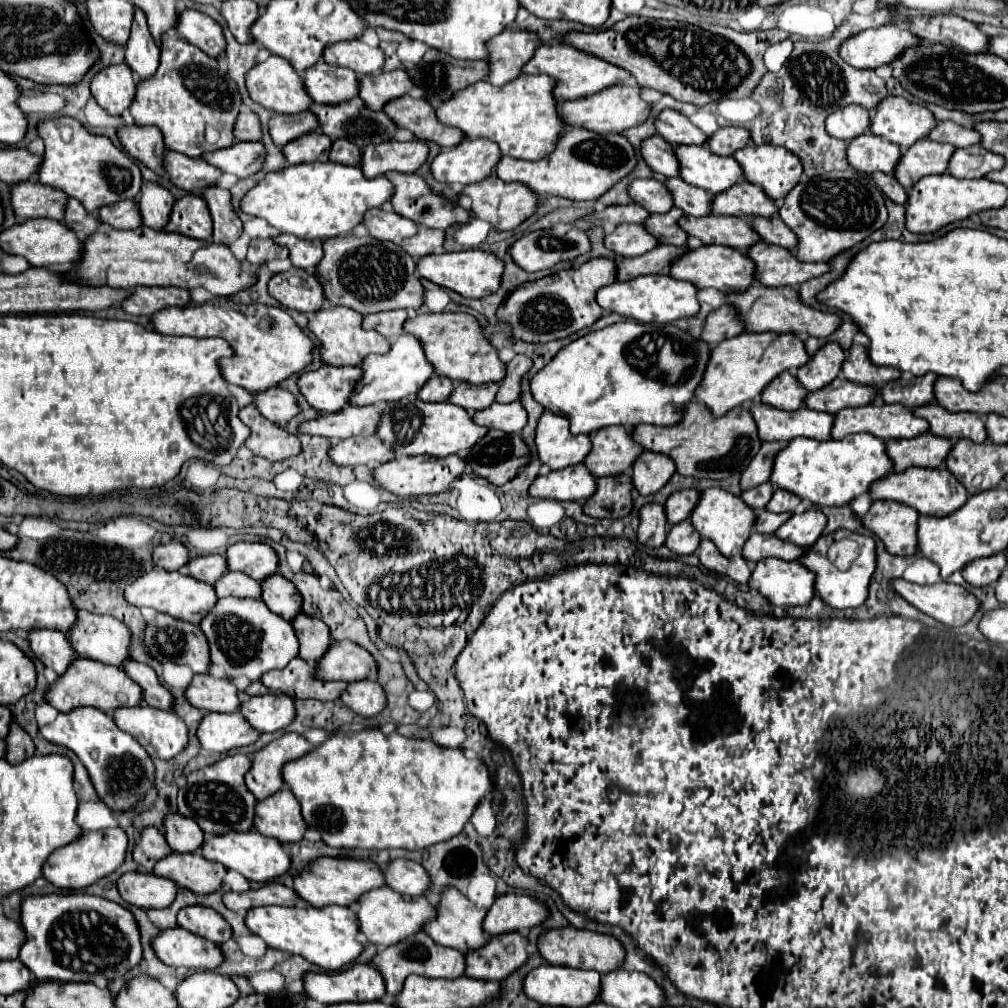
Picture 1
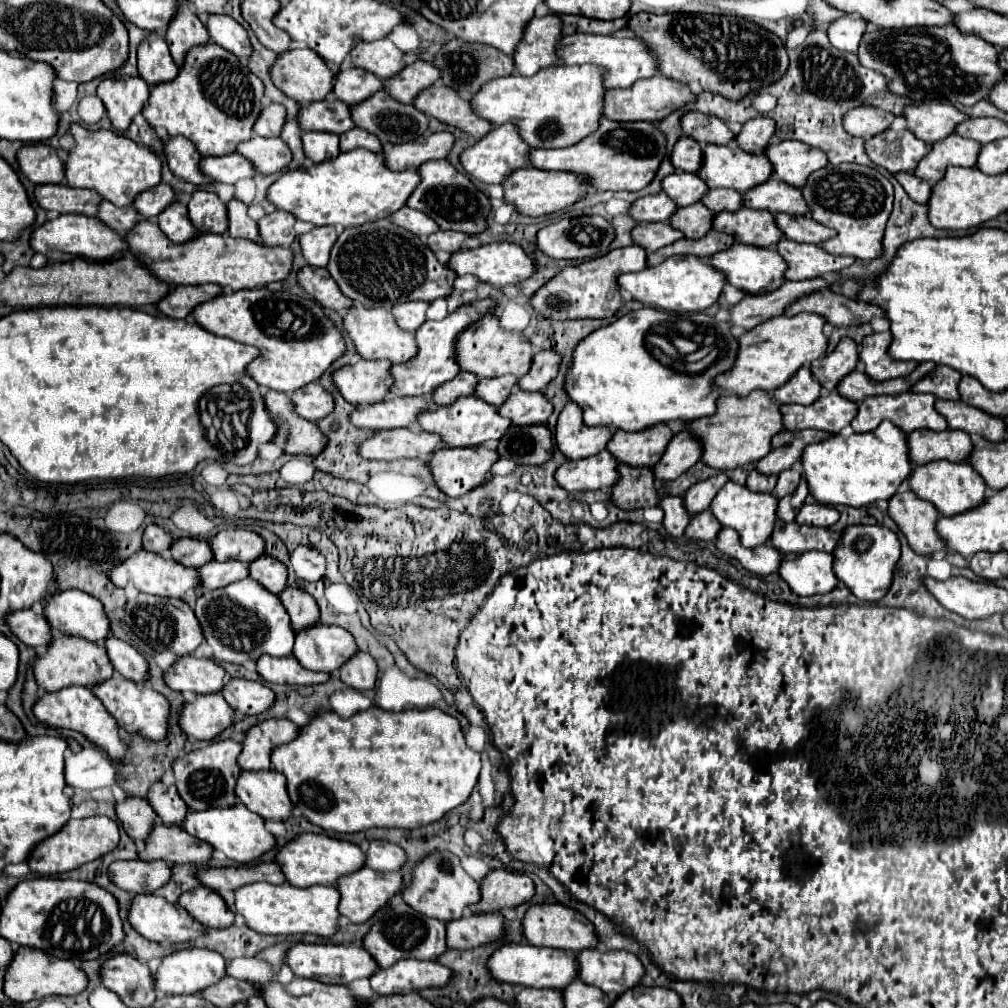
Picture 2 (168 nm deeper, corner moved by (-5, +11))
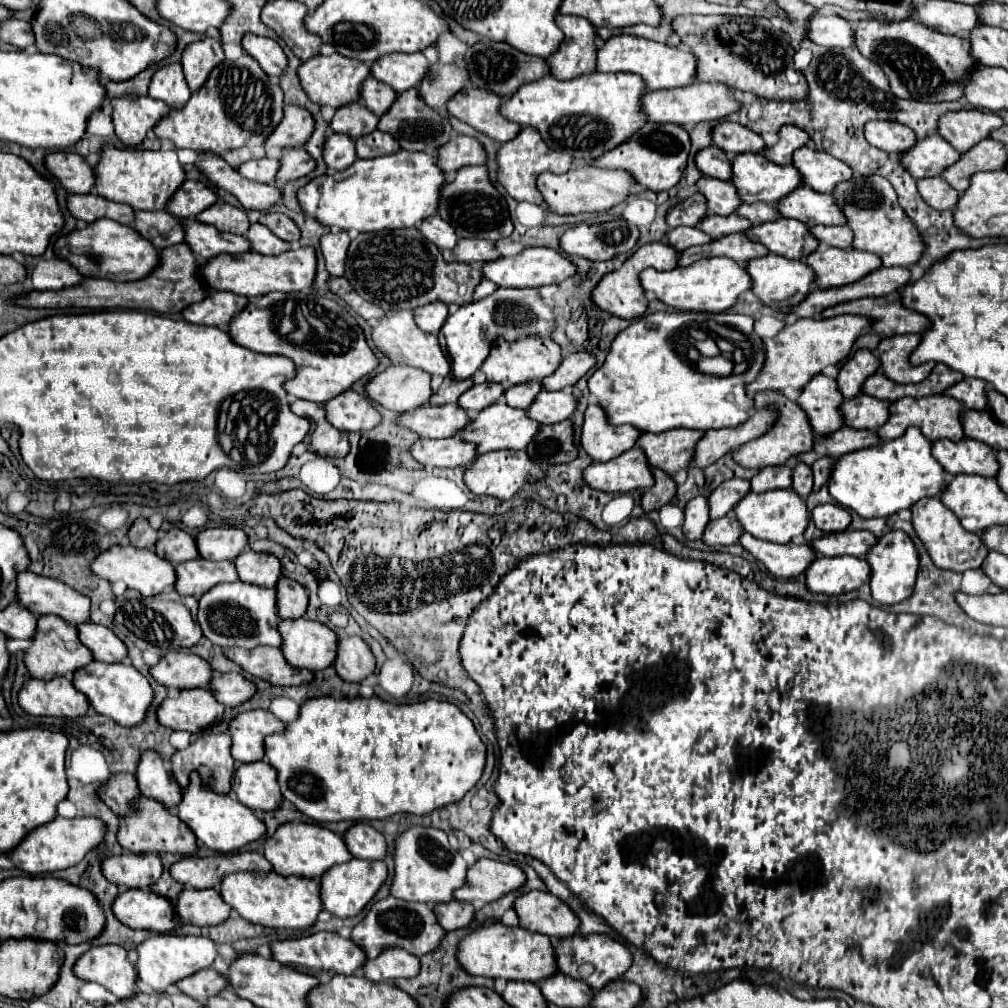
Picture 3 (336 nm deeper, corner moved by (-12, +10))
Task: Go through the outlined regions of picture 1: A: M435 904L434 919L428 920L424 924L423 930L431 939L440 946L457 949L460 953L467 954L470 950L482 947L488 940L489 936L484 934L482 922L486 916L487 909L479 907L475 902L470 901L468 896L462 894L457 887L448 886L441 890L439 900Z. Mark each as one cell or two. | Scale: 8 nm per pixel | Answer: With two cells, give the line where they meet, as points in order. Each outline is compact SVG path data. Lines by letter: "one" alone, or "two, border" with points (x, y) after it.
A: one

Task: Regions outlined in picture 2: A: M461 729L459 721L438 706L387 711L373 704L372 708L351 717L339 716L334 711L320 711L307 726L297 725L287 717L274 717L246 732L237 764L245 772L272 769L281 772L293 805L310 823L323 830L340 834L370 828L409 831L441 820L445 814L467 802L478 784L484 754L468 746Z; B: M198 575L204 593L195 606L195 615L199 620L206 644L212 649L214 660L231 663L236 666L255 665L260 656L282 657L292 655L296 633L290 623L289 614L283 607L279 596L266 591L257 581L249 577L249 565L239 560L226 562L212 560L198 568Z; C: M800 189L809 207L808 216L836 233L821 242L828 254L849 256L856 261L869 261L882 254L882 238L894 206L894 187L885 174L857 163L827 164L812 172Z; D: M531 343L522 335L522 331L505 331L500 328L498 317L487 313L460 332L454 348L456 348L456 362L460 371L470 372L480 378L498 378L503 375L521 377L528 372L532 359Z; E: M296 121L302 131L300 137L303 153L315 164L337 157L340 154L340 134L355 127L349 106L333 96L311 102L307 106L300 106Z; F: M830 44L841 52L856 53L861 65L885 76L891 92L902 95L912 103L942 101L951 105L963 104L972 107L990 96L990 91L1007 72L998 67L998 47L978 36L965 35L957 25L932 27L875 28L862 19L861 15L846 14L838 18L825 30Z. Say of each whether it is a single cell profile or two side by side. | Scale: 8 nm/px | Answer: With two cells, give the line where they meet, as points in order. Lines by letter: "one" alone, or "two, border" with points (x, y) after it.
A: two, border (302, 726), (293, 739), (277, 746), (270, 753), (269, 759), (272, 768)
B: two, border (250, 577), (227, 585), (204, 591)
C: one
D: one
E: two, border (302, 131), (322, 130), (339, 135)
F: two, border (869, 24), (861, 37), (856, 52)

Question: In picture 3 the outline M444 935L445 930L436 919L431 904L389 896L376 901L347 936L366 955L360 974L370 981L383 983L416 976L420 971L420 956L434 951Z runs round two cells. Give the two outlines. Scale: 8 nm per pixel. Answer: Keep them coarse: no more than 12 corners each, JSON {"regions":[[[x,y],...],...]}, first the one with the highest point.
{"regions":[[[389,896],[347,936],[375,960],[420,958],[443,941],[431,904]],[[401,948],[365,959],[360,974],[377,983],[416,976],[420,959]]]}

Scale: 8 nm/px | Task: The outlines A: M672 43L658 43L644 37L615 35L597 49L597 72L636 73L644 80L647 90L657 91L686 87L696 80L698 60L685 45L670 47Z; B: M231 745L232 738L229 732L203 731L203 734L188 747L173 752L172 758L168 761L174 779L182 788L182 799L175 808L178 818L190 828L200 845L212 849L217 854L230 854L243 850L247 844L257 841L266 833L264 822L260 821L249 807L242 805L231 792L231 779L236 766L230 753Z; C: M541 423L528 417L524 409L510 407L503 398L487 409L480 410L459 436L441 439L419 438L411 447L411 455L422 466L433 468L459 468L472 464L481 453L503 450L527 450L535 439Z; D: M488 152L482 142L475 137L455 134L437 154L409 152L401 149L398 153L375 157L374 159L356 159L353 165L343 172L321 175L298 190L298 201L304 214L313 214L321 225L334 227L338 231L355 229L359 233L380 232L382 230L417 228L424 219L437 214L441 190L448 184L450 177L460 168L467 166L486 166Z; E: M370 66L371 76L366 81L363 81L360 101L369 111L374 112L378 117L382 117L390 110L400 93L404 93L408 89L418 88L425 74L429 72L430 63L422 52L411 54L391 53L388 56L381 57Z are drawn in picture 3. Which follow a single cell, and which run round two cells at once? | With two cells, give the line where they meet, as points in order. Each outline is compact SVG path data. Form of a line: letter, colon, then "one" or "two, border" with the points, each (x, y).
A: one
B: two, border (183, 789), (188, 776), (195, 769), (200, 780), (208, 788), (215, 792), (231, 793)
C: two, border (458, 436), (474, 443), (479, 453)
D: two, border (438, 153), (437, 164), (449, 177)
E: two, border (371, 76), (387, 84), (398, 94)

